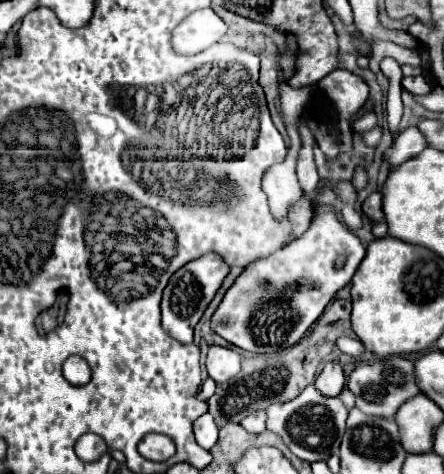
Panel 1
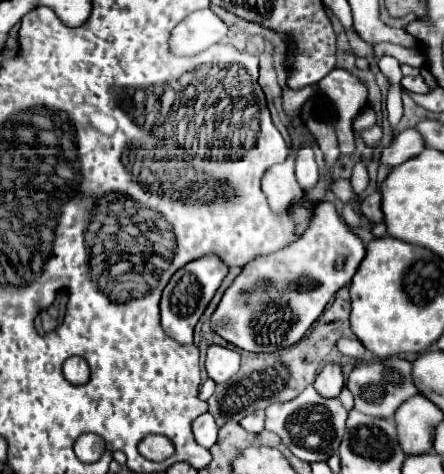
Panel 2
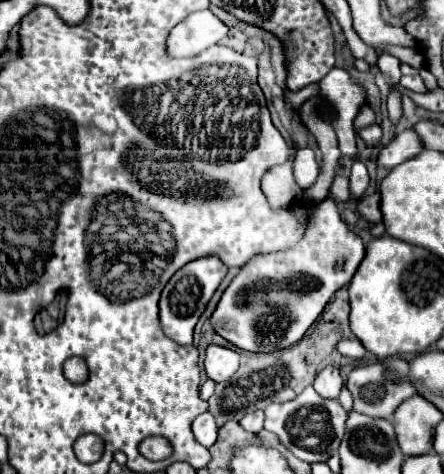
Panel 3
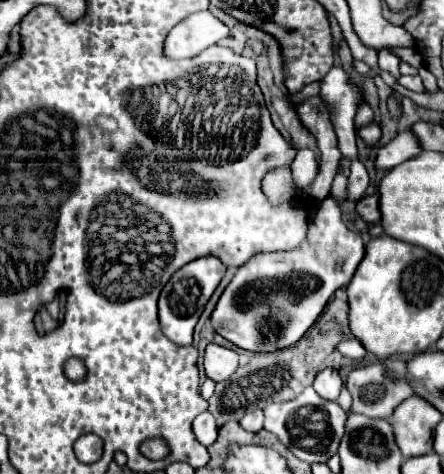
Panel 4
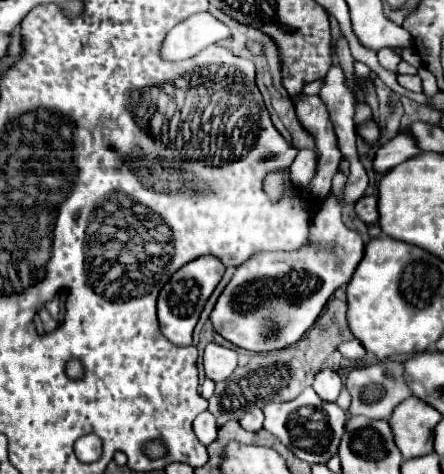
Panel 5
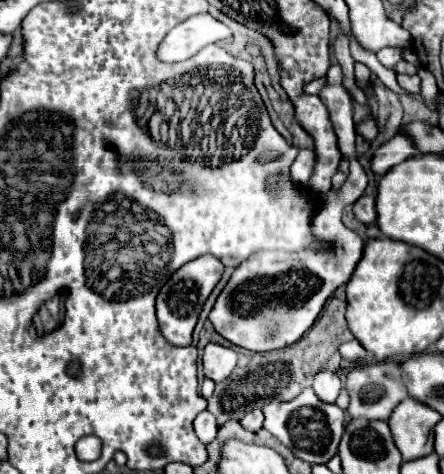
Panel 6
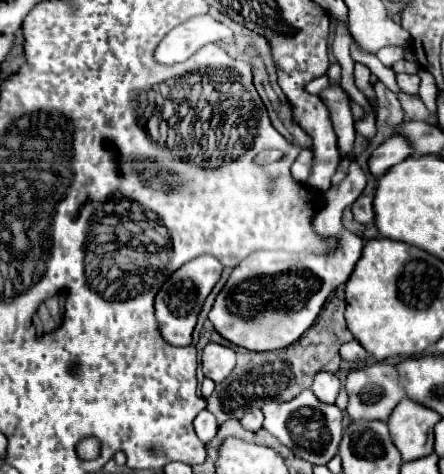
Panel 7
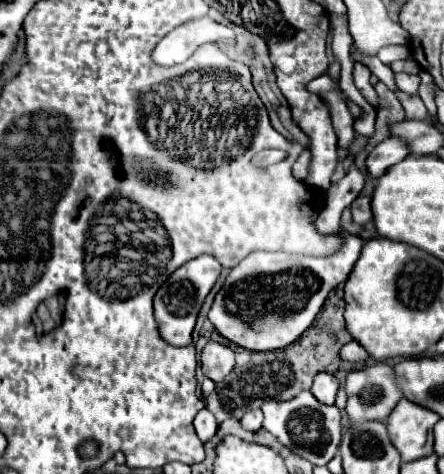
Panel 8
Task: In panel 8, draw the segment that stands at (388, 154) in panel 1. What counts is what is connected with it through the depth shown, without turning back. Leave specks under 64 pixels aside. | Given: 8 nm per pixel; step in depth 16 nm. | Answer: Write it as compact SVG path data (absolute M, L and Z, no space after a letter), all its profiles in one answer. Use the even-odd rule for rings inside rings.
M386 138L366 158L366 168L372 178L380 178L390 166L398 164L408 154L408 148L398 138Z

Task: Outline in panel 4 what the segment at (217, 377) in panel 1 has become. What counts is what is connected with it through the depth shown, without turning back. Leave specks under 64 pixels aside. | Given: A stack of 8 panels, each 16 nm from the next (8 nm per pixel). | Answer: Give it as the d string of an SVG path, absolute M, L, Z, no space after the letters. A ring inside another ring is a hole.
M218 344L206 346L204 370L206 370L206 376L210 380L224 382L234 374L236 368L238 368L238 354L234 350L218 346Z

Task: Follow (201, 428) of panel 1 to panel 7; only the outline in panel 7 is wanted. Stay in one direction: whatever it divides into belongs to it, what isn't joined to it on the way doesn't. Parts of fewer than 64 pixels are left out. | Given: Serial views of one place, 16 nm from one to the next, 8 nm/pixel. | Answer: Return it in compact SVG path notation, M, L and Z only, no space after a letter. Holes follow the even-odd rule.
M202 410L202 412L194 418L194 428L196 428L198 438L206 444L206 442L210 442L210 440L216 436L218 424L216 424L216 418L212 416L212 412Z

